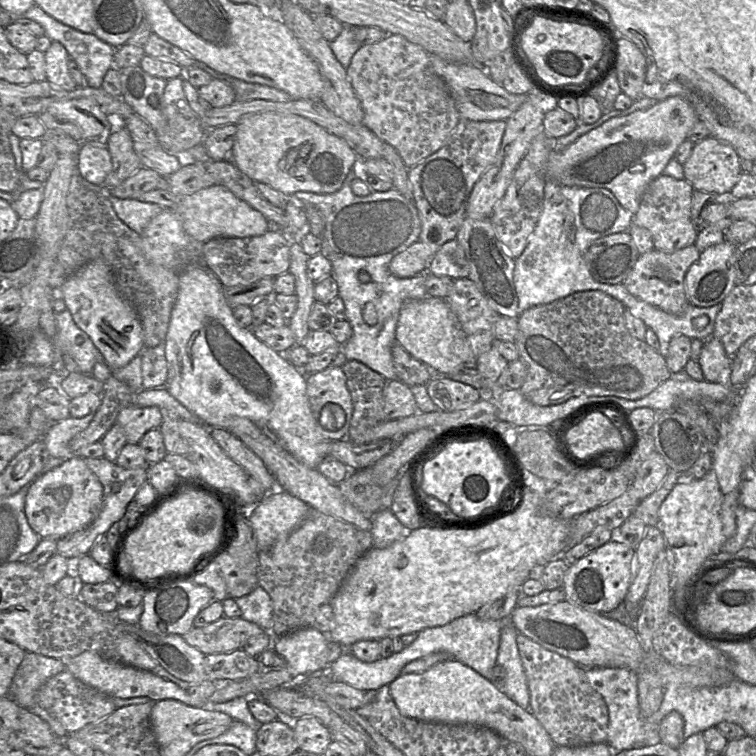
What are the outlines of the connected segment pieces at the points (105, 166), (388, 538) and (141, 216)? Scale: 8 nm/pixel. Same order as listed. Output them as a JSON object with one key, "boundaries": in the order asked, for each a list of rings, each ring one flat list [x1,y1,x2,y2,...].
{"boundaries":[[[81,143,76,155,77,173,95,185,103,185,112,170,112,160,106,145]],[[379,510,371,519,373,547,386,548,396,541,406,538,411,530,404,527,389,510]],[[111,196,110,201,118,218,139,235,152,218,165,210,161,205,136,199,120,199]]]}

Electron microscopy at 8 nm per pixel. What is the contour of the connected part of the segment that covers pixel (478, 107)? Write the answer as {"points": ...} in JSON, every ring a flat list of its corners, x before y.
{"points":[[430,55,432,67,446,83,460,114,460,119,473,121,507,120,527,100,527,94,509,93,502,84,494,82,485,69,471,64,455,63]]}

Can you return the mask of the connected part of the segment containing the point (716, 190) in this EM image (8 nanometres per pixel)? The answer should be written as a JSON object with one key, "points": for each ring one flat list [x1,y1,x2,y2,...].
{"points":[[713,137,694,144,683,168,685,180,694,190,718,196,729,196,743,172,735,149]]}

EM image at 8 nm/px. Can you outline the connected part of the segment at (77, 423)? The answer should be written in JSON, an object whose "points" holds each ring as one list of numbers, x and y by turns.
{"points":[[88,414,81,418,68,416,53,423,42,438,49,455,57,458,68,458,76,454,70,451,69,443,72,438,88,427,93,418,94,414]]}

